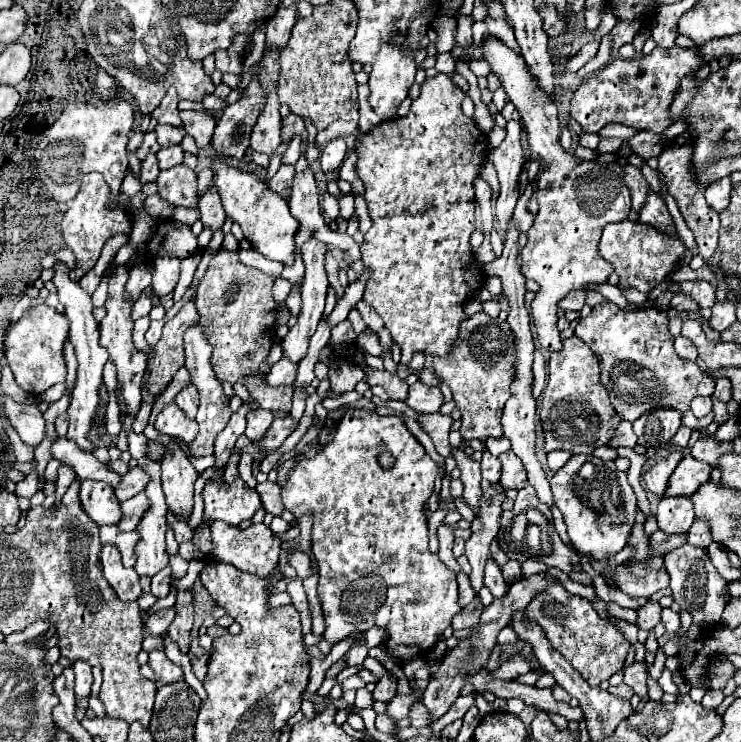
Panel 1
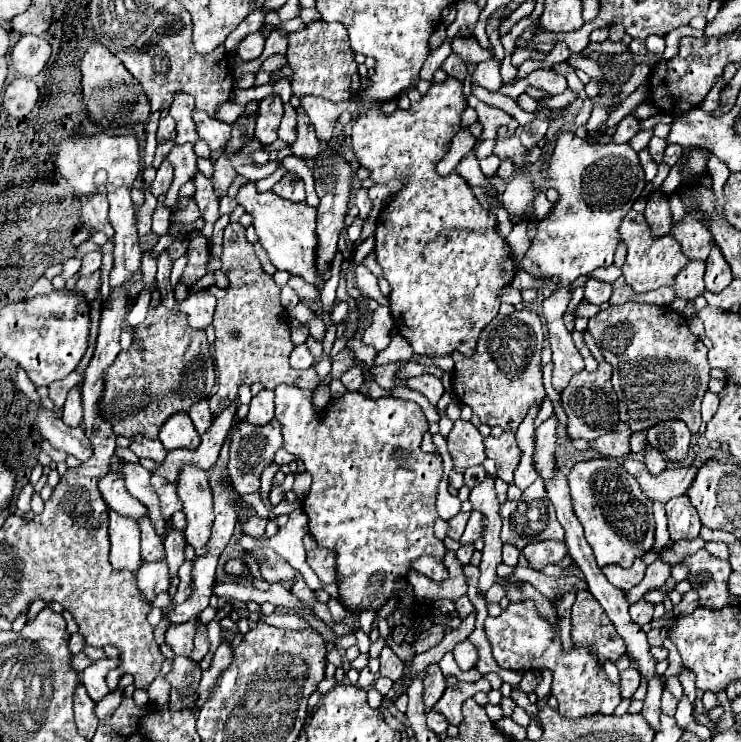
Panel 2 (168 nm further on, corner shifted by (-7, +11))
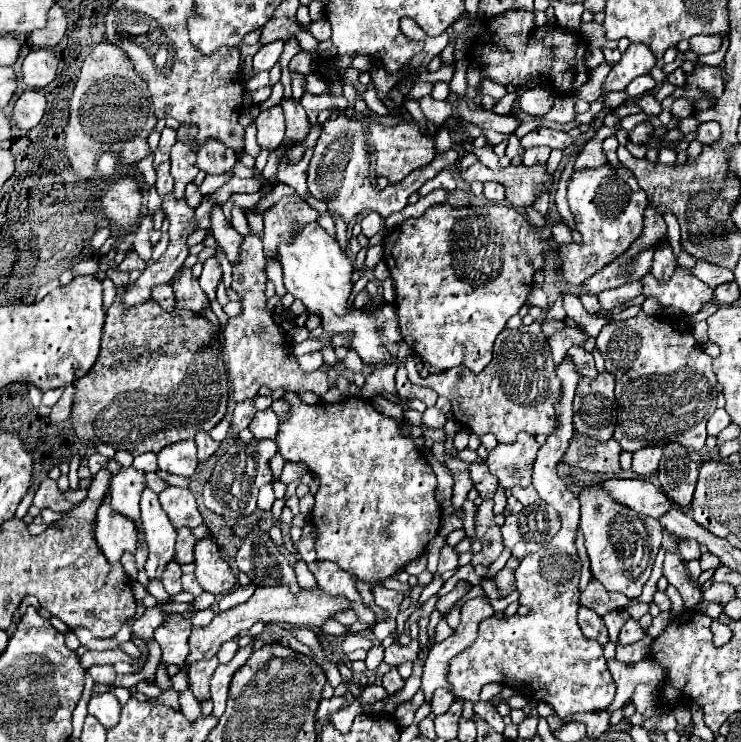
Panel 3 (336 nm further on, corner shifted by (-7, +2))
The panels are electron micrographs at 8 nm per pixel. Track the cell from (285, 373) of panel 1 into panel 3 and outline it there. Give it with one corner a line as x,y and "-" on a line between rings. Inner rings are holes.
306,353
306,355
298,357
298,363
306,373
310,373
310,371
320,369
324,365
324,359
322,359
322,353

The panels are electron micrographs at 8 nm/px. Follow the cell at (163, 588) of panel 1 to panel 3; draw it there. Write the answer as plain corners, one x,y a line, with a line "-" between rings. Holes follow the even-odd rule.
180,529
178,531
178,541
176,541
176,561
180,565
192,563
194,561
194,547
198,539
192,535
192,529

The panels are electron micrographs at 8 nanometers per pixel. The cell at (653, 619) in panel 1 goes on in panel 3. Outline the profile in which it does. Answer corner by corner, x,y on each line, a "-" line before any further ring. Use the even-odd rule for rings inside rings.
628,619
628,623
622,627
620,635
618,635
618,645
630,645
630,643
636,643
640,639
644,639
644,629
640,627
638,621
634,619

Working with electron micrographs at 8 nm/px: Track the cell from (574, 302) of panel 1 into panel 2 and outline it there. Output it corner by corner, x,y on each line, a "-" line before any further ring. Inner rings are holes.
590,278
584,286
584,300
592,302
592,304
602,304
610,298
610,292
612,292
612,286
608,282

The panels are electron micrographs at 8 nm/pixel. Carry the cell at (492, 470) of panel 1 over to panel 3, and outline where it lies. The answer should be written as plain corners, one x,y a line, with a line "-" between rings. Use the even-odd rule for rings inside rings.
520,433
518,439
510,445
498,443
496,449
490,451
486,465
492,475
498,477
502,489
512,489
514,485
528,487
532,483
532,465
536,461
540,445
534,435

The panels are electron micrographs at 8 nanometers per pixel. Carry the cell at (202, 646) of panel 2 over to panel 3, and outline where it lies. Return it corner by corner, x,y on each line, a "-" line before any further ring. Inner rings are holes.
216,657
212,661
196,661
188,667
190,689
192,689
198,703
204,703
210,697
210,677
216,667
218,667

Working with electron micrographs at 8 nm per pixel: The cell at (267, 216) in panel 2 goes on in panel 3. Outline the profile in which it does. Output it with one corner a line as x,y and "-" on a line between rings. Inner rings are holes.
318,223
306,225
302,229
302,233
294,235
294,243
290,243
290,245
282,243
278,247
278,253
280,253
280,263
284,269
284,285
286,285
288,293
292,293
304,305
312,305
312,307
308,307
308,311
322,319
322,327
326,333
330,333
330,331
338,331
338,333
330,333
330,335
354,333
346,347
354,349
360,355
362,363
368,367
378,367
378,365
384,365
390,361
390,353
382,345
380,337
374,335
374,333
378,333
374,319
368,319
368,315
364,315
366,311
356,309
352,303
348,305
348,299
352,293
354,263
340,249
338,241
334,237
330,237

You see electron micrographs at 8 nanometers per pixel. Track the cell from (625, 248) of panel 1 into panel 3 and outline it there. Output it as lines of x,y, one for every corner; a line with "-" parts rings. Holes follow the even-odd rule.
678,267
670,281
662,283
658,281
652,273
648,273
644,279
644,295
646,297
656,297
664,307
676,307
686,315
694,315
702,311
704,303
714,299
714,291
696,279
692,273
684,271

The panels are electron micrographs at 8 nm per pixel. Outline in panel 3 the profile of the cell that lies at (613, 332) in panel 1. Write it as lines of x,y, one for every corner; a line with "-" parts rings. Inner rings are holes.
638,313
638,315
632,317
632,319
624,319
624,321
608,323
608,325
600,331
600,335
596,337
596,345
598,345
600,353
602,353
604,359
606,359
606,371
612,373
612,375
616,377
618,419
616,419
614,439
620,443
622,451
630,451
630,453
634,453
634,451
638,451
638,449
642,449
642,447
648,447
648,445
666,445
668,441
672,441
672,443
680,443
680,445
690,447
690,449
702,449
702,447
704,447
706,437
708,437
708,433
706,433
706,423
708,423
710,415
716,411
716,395
718,395
716,385
718,385
718,381
716,381
714,371
712,371
712,357
706,355
706,353
698,347
698,343
694,341
694,337
692,337
690,327
688,327
686,321
680,321
680,319
674,321
674,319
670,319
668,315
646,315
646,313

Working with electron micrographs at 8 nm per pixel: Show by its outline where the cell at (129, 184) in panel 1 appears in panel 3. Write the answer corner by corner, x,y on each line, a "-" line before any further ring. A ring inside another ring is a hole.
151,215
141,217
141,224
137,230
129,235
128,242
132,242
134,250
138,256
145,262
152,257
153,245
150,242
150,233
153,230
153,221

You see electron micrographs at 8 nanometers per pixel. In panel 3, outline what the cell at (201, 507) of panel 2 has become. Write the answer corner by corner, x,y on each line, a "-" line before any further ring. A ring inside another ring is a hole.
202,539
196,545
196,579
204,591
212,595
226,595
234,589
236,577
230,565
222,559
218,545
210,539

